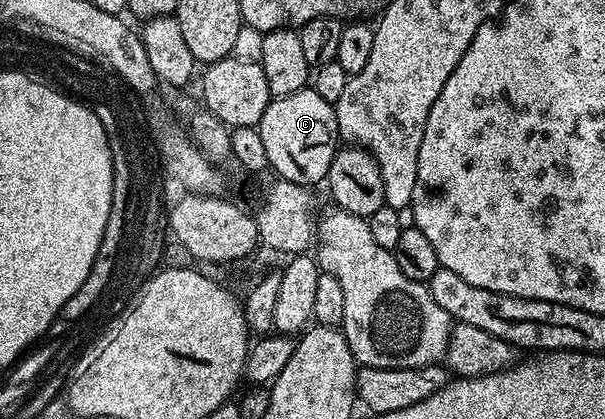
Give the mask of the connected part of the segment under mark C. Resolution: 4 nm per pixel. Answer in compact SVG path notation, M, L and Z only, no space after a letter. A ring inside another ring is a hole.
M313 87L301 88L296 94L273 97L256 127L264 141L270 168L278 171L281 179L303 186L321 185L325 181L334 153L339 151L340 137L334 106L324 102Z

